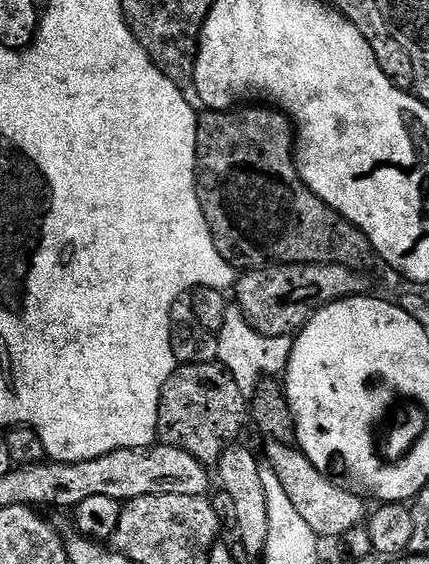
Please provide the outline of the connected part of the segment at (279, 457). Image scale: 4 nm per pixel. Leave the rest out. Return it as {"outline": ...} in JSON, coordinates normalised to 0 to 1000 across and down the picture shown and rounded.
{"outline":[[[629,784],[618,789],[618,821],[653,848],[653,858],[671,874],[671,883],[681,888],[681,897],[699,910],[699,918],[718,926],[718,933],[730,940],[734,950],[758,954],[758,950],[804,952],[811,940],[837,934],[855,920],[855,888],[834,879],[828,872],[814,872],[809,865],[797,865],[786,855],[769,849],[685,787],[650,787]]]}

